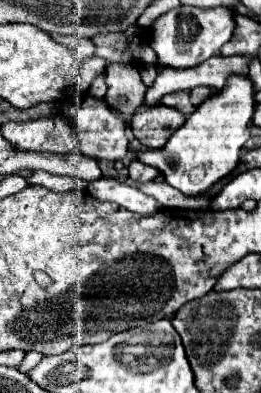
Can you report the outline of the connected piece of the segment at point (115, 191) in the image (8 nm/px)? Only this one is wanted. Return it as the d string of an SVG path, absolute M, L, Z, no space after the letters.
M100 178L96 182L88 182L88 192L98 200L116 202L126 210L140 212L140 214L154 214L158 212L158 208L162 208L152 196L140 192L136 184L124 184L112 178Z

